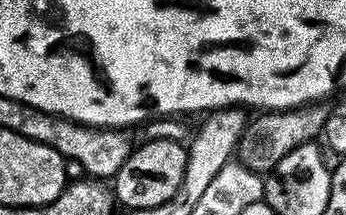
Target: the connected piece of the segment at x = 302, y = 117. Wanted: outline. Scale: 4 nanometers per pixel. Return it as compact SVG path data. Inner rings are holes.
M324 103L300 105L296 109L264 111L249 120L238 146L238 161L255 174L267 175L294 147L315 142L321 136L330 109Z

